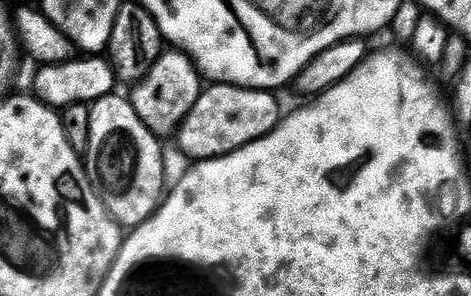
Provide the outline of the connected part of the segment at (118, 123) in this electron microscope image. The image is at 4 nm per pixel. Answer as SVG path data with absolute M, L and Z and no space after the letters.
M119 96L102 97L91 105L85 168L91 186L111 218L120 227L134 227L150 219L165 196L163 149L159 146L160 138L137 119L130 100Z

